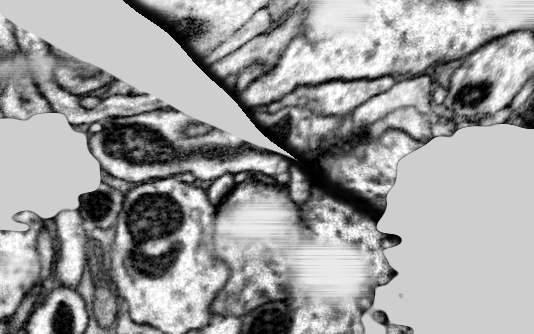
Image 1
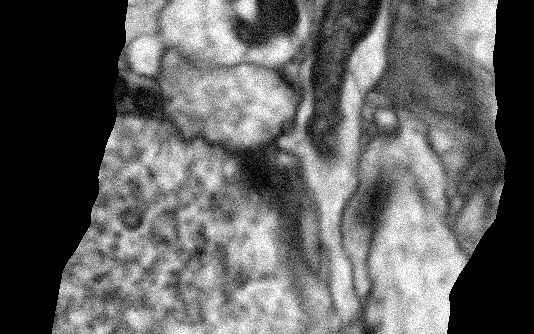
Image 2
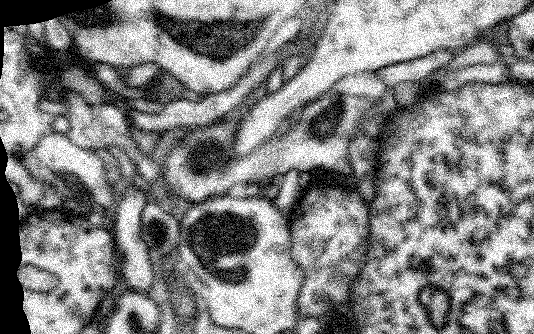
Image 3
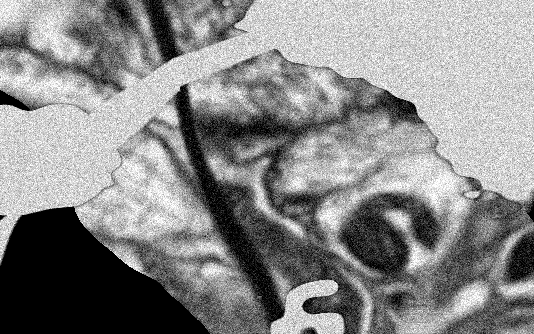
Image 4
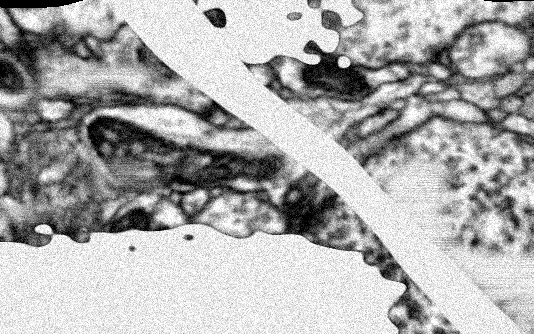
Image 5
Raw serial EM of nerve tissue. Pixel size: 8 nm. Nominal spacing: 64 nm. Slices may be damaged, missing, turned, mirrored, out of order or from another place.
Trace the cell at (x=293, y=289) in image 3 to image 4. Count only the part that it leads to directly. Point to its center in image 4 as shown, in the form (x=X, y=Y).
(x=386, y=214)

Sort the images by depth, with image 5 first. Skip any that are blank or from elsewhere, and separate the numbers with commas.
5, 2, 4, 1, 3

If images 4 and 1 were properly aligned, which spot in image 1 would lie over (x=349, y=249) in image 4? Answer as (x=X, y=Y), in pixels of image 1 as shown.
(x=159, y=193)

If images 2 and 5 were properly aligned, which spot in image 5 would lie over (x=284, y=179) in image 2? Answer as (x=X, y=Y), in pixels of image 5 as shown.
(x=309, y=192)

